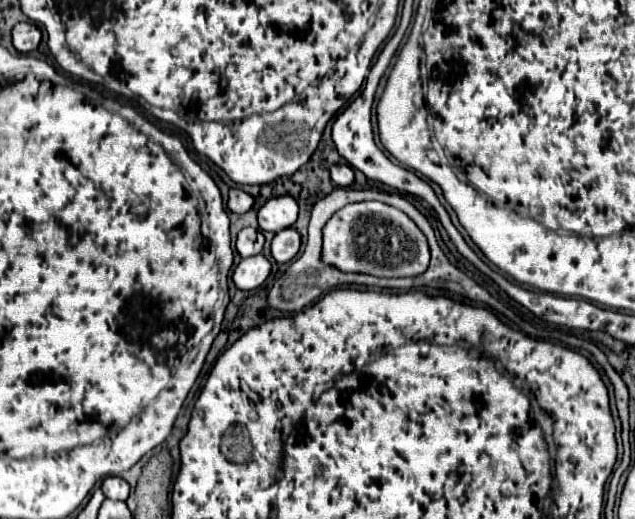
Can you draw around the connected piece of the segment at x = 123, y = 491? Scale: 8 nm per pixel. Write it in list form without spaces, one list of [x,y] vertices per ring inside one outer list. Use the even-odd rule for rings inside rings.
[[[107,477],[103,479],[103,485],[101,485],[101,491],[107,499],[113,499],[113,501],[127,501],[129,497],[129,483],[121,477]]]

